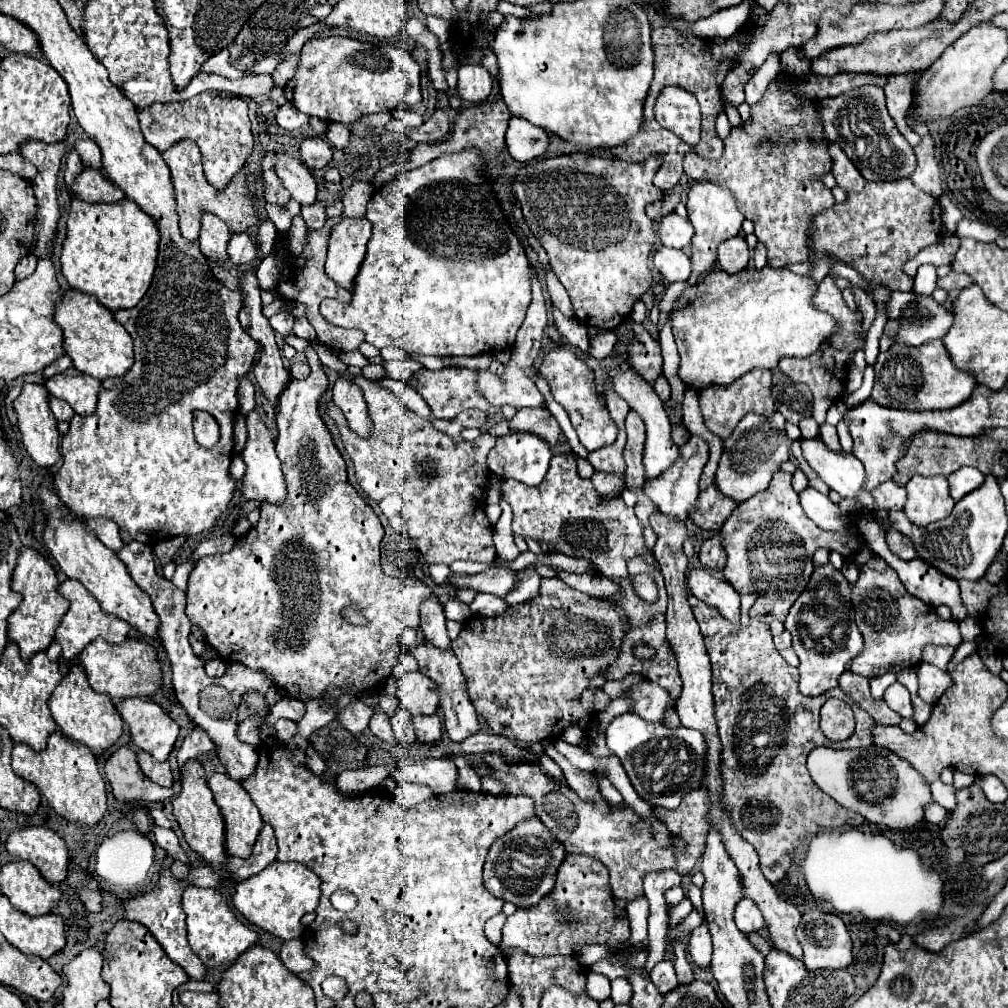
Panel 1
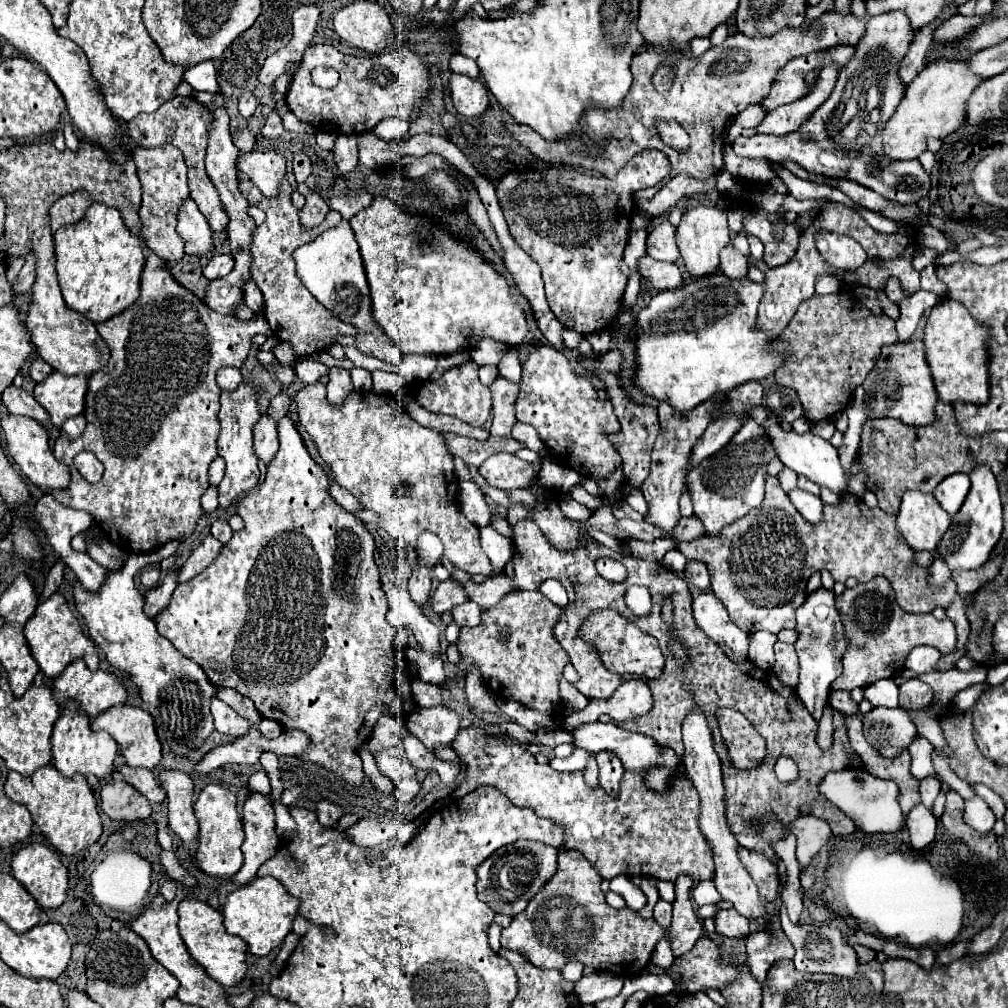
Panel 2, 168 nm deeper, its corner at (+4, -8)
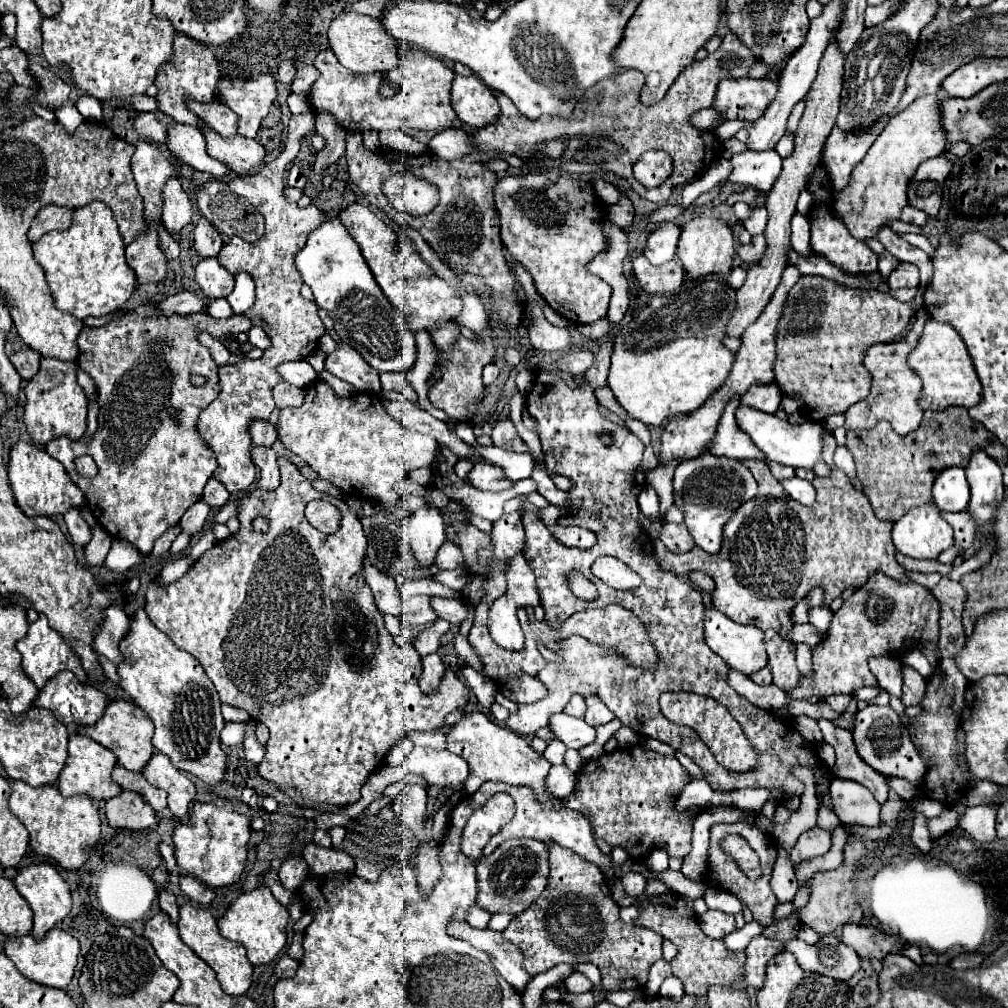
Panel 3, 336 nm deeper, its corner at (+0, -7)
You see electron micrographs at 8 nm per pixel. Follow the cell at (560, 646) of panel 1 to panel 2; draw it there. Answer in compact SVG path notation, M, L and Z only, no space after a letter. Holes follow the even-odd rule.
M517 590L507 594L495 608L485 610L481 626L461 628L457 640L457 668L463 674L469 674L471 668L477 666L483 674L483 682L495 696L557 716L561 702L559 676L563 674L565 664L569 664L569 656L553 636L553 628L563 614L565 608L555 606L539 590ZM503 632L507 632L505 640L501 638Z

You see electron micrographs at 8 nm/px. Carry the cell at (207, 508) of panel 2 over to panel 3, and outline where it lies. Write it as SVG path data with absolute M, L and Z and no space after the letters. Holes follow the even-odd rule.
M197 501L195 505L191 505L185 511L185 515L181 517L179 525L181 525L183 531L195 535L195 533L201 531L201 527L205 525L205 521L209 519L209 513L211 513L211 507L207 503L203 503L203 501Z

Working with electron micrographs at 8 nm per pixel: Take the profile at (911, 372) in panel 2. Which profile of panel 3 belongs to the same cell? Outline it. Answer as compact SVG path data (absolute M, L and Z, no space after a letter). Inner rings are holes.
M909 333L895 343L877 343L865 351L863 365L873 379L871 393L857 405L851 405L851 409L845 413L845 429L873 429L879 421L889 421L895 433L905 435L919 427L923 417L923 411L917 409L921 379L909 369L909 365L905 365L905 357L915 343L917 335Z

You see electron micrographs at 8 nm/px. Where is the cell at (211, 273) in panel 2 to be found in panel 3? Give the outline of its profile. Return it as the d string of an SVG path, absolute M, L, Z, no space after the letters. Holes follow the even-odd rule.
M215 257L201 259L195 265L195 281L197 281L201 293L209 299L227 297L235 287L233 277L229 277L229 273L225 273L225 269L221 269L221 265L217 265Z

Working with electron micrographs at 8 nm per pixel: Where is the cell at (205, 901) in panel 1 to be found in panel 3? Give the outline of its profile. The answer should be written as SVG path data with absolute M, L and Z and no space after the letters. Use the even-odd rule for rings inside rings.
M183 905L179 909L179 937L183 939L183 943L187 947L191 947L215 973L217 973L217 981L221 983L221 989L227 993L227 995L245 995L247 989L251 987L253 979L253 967L249 965L249 959L245 957L245 949L233 941L227 941L219 935L219 929L217 929L217 921L215 917L205 911L205 909L197 909L193 905Z

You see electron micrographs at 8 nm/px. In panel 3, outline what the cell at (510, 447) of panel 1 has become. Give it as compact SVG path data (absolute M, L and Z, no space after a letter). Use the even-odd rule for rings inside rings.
M475 463L467 481L479 491L503 491L513 487L505 473L491 463Z

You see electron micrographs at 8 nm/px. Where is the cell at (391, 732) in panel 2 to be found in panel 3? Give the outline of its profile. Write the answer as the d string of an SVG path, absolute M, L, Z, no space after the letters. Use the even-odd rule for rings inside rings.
M411 731L407 733L413 745L429 747L429 749L445 749L445 735L441 731Z

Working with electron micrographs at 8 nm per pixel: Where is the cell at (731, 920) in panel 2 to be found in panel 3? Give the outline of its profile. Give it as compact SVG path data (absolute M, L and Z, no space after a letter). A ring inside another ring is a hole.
M707 911L699 915L699 927L707 937L713 939L723 939L731 931L735 931L735 919L729 917L727 913L717 913L717 911Z

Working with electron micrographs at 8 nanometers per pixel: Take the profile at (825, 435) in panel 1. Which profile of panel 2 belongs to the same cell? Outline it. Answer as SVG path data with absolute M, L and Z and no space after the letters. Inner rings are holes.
M830 419L820 420L815 423L813 427L811 426L813 432L826 440L829 440L836 431L835 425L833 424L834 422Z

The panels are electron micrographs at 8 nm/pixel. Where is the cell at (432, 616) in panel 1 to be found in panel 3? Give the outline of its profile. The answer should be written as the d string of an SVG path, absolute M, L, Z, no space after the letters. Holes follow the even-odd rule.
M427 503L427 507L421 507L413 513L409 525L409 543L411 551L417 557L417 561L423 567L433 565L433 559L437 555L437 549L445 543L445 521L437 507Z

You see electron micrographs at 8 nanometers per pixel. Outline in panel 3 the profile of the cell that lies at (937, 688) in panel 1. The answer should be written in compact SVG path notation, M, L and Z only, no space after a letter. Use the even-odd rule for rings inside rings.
M903 665L903 693L901 693L901 703L905 707L919 705L923 695L925 695L925 677L921 677L915 669Z

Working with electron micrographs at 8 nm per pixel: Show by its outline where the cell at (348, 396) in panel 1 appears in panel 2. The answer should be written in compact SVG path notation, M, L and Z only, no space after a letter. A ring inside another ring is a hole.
M333 366L329 370L329 384L327 384L327 400L333 406L343 406L345 398L353 392L353 382L349 370Z

